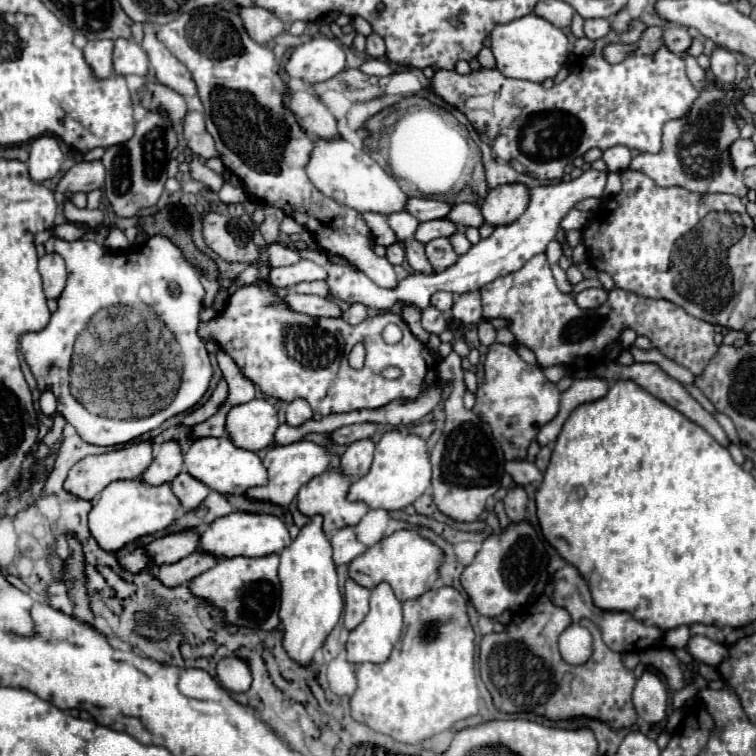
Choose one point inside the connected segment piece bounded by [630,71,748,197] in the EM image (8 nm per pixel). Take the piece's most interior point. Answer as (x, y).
(695, 154)

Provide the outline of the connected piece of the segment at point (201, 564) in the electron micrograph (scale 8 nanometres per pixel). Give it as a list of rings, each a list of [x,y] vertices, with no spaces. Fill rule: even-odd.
[[[202,549],[194,551],[192,555],[180,559],[178,563],[172,565],[160,565],[158,569],[158,579],[166,585],[166,587],[176,587],[182,585],[186,581],[192,581],[194,577],[198,577],[200,573],[208,571],[210,567],[214,567],[218,563],[218,559]]]

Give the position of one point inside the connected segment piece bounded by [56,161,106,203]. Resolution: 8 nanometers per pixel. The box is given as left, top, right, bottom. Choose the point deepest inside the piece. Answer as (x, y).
(87, 175)

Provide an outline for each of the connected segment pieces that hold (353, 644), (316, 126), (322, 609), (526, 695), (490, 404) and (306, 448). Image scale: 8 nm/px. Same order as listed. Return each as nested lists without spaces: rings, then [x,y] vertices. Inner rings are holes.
[[[380,583],[372,589],[370,597],[370,613],[366,619],[350,631],[346,641],[346,657],[350,663],[384,663],[390,657],[392,647],[400,639],[402,633],[402,603],[396,599],[388,583]]]
[[[296,91],[292,93],[288,105],[294,111],[300,127],[308,135],[314,135],[316,139],[326,139],[326,141],[340,137],[336,127],[336,117],[330,113],[326,105],[318,101],[316,95],[308,91]]]
[[[314,515],[298,537],[280,553],[280,583],[282,605],[280,619],[284,623],[284,649],[300,665],[308,665],[316,649],[322,647],[328,633],[338,623],[344,599],[338,589],[336,565],[332,559],[332,545],[322,529],[322,515]]]
[[[542,595],[532,609],[536,611],[528,611],[528,623],[520,621],[518,625],[508,625],[502,633],[482,637],[480,675],[494,705],[504,713],[534,711],[552,721],[586,715],[610,723],[612,729],[632,727],[636,723],[636,709],[632,705],[636,675],[622,665],[620,653],[604,645],[600,629],[592,621],[582,619],[582,625],[588,627],[594,637],[594,653],[588,663],[572,667],[566,665],[558,653],[558,635],[572,623],[570,613],[554,605],[546,595]],[[568,673],[570,685],[566,689],[564,679]]]
[[[492,343],[484,361],[484,385],[478,387],[478,395],[476,395],[476,405],[474,405],[474,413],[486,421],[492,427],[492,435],[496,437],[496,441],[502,445],[504,457],[506,461],[512,459],[526,459],[526,451],[528,445],[532,443],[532,439],[536,437],[536,433],[540,431],[540,427],[544,427],[546,423],[550,423],[556,413],[558,413],[558,401],[560,401],[560,391],[558,387],[548,381],[542,373],[542,369],[538,365],[528,365],[526,361],[520,359],[520,355],[502,343]]]
[[[296,441],[284,447],[272,447],[268,455],[264,457],[264,465],[268,469],[268,485],[264,487],[252,487],[246,491],[248,497],[260,499],[260,501],[272,501],[278,505],[290,505],[296,497],[298,489],[306,485],[312,477],[324,473],[330,465],[330,451],[324,445],[318,445],[314,441]]]

